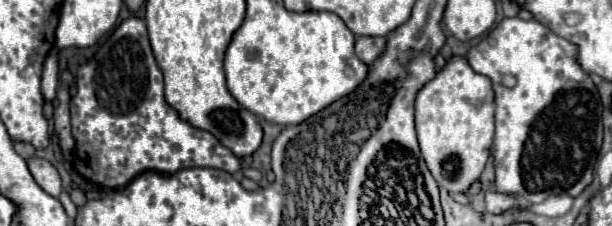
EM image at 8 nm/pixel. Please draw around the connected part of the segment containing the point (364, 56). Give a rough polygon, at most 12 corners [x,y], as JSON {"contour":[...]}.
{"contour":[[356,37],[356,55],[370,65],[386,37]]}

